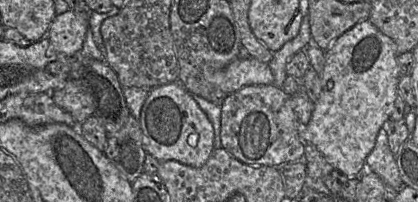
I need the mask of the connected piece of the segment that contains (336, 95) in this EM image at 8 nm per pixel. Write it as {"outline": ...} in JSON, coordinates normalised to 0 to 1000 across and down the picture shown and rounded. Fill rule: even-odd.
{"outline":[[[880,94],[809,183],[778,252],[770,446],[734,619],[715,668],[749,713],[778,787],[833,881],[854,881],[892,743],[909,639],[933,594],[959,386],[943,203]]]}

